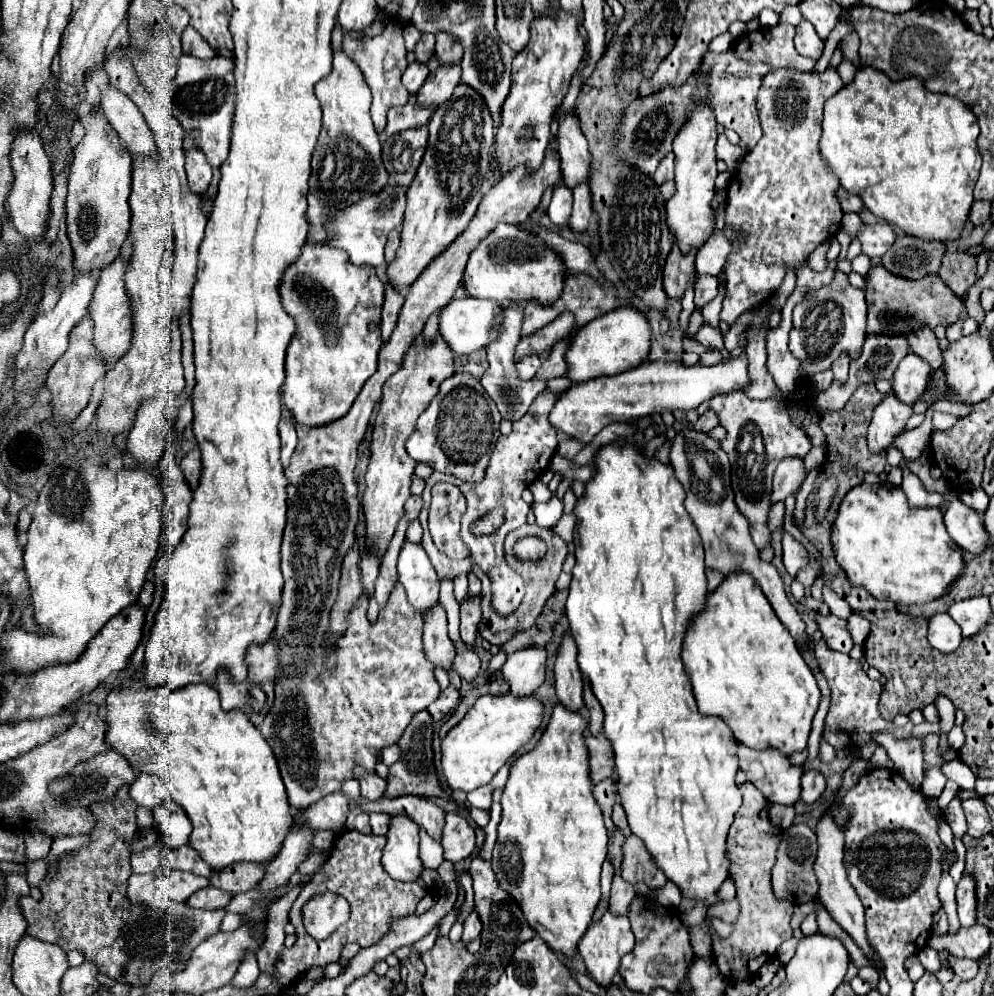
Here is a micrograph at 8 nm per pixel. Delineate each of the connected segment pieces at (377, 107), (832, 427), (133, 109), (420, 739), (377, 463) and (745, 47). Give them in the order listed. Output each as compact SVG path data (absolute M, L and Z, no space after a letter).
M391 22L385 26L385 30L379 36L373 38L353 38L349 34L343 34L343 52L361 68L363 78L367 82L367 86L371 88L373 94L373 104L371 104L371 118L375 124L375 130L381 134L385 130L387 124L387 110L393 106L401 106L409 102L409 92L405 90L405 86L401 84L401 76L407 68L407 50L403 44L403 36L401 36L401 26Z
M873 382L861 384L853 396L849 398L849 402L845 404L843 410L839 412L821 412L819 420L821 420L821 428L827 440L827 462L821 470L821 476L837 476L839 488L837 488L837 504L841 504L843 496L859 486L863 482L863 476L867 472L883 472L885 470L885 454L871 454L867 450L867 426L869 420L873 418L873 410L875 406L885 398L885 394L881 394Z
M113 86L101 94L101 110L109 126L117 132L119 140L137 156L159 156L153 132L149 130L143 114L133 100Z
M421 710L413 716L411 724L405 728L401 740L397 742L397 746L401 748L401 756L393 766L389 766L389 774L385 778L387 780L385 798L397 798L397 796L403 796L403 794L415 794L415 796L423 796L423 798L435 796L435 798L443 798L447 802L453 802L459 808L465 808L463 802L455 802L451 798L451 794L441 788L437 772L435 772L435 764L433 764L433 746L431 746L431 742L433 742L433 718L429 716L427 710Z
M423 334L413 340L411 348L403 358L403 366L395 372L383 388L383 398L379 404L379 412L373 426L373 440L371 440L371 460L365 474L367 488L363 492L363 512L367 520L367 544L383 556L389 540L395 532L397 522L403 516L405 500L411 496L411 478L415 470L415 460L405 452L405 442L415 428L415 422L421 412L429 406L433 396L439 392L439 384L447 380L447 376L455 374L455 356L449 344L437 334L433 340L425 340Z
M779 22L773 28L761 28L757 32L749 32L741 36L733 44L733 48L729 48L725 54L707 52L703 58L701 70L709 82L711 106L715 110L717 122L725 128L735 130L741 136L739 146L745 152L749 152L763 134L757 118L757 108L755 108L757 92L761 88L763 76L769 74L773 68L793 68L793 70L809 72L815 66L815 60L797 54L793 46L793 38L795 38L795 26L787 22Z

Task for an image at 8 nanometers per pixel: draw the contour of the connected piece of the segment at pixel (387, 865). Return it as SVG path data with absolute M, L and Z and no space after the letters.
M393 816L385 838L387 844L381 862L387 874L403 882L417 880L423 872L423 862L419 860L419 826L407 816Z

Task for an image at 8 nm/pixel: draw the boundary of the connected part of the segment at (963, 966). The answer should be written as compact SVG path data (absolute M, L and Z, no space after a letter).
M949 956L949 966L961 980L971 980L977 974L977 962L975 960L961 960L955 956Z

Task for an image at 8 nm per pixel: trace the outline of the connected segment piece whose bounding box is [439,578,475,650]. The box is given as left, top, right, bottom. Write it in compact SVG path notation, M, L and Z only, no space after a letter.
M439 578L441 588L439 588L439 604L447 610L447 622L449 622L449 638L458 644L465 644L470 649L474 649L474 644L463 642L459 636L459 602L453 596L453 582Z

